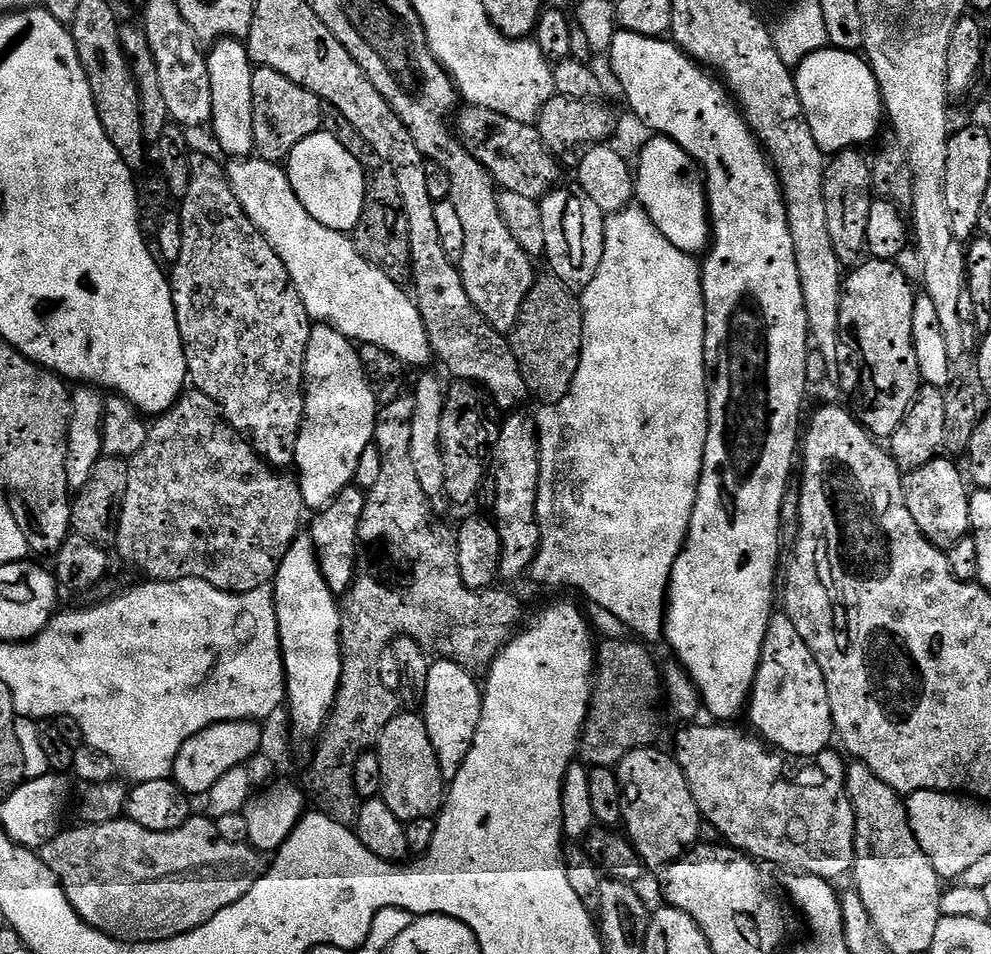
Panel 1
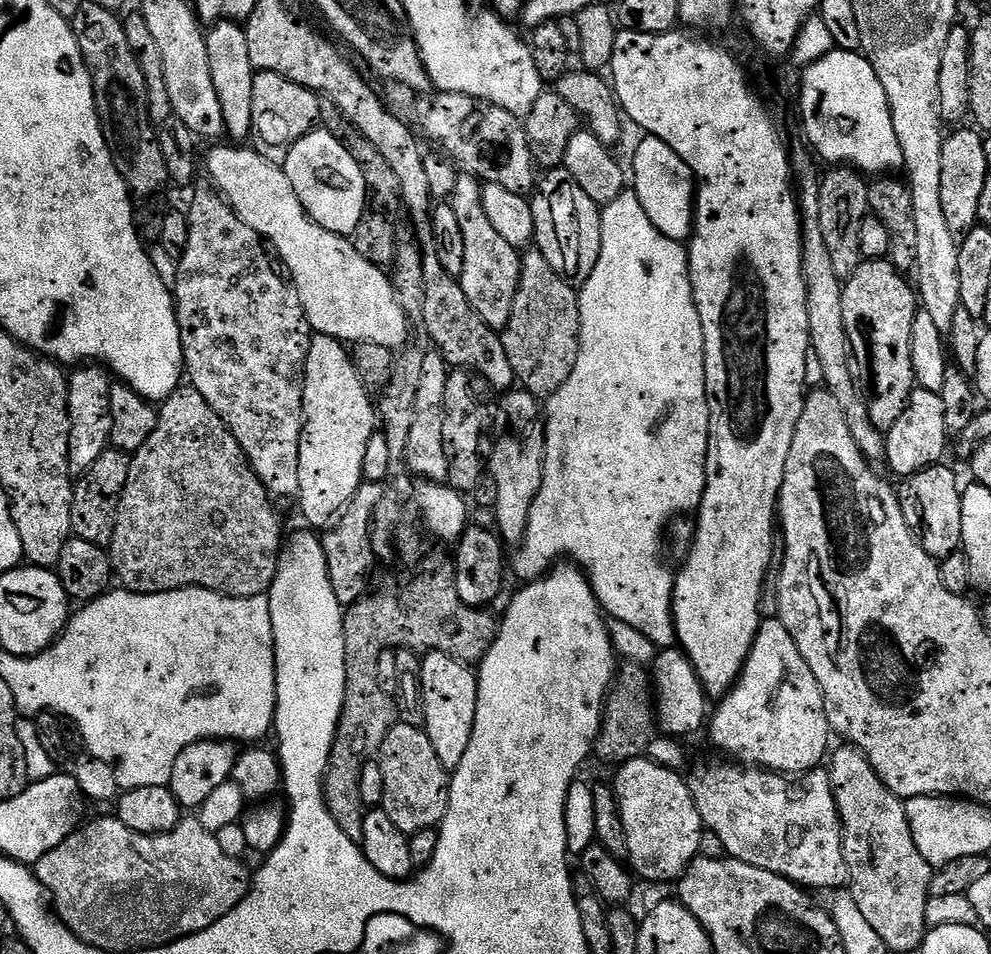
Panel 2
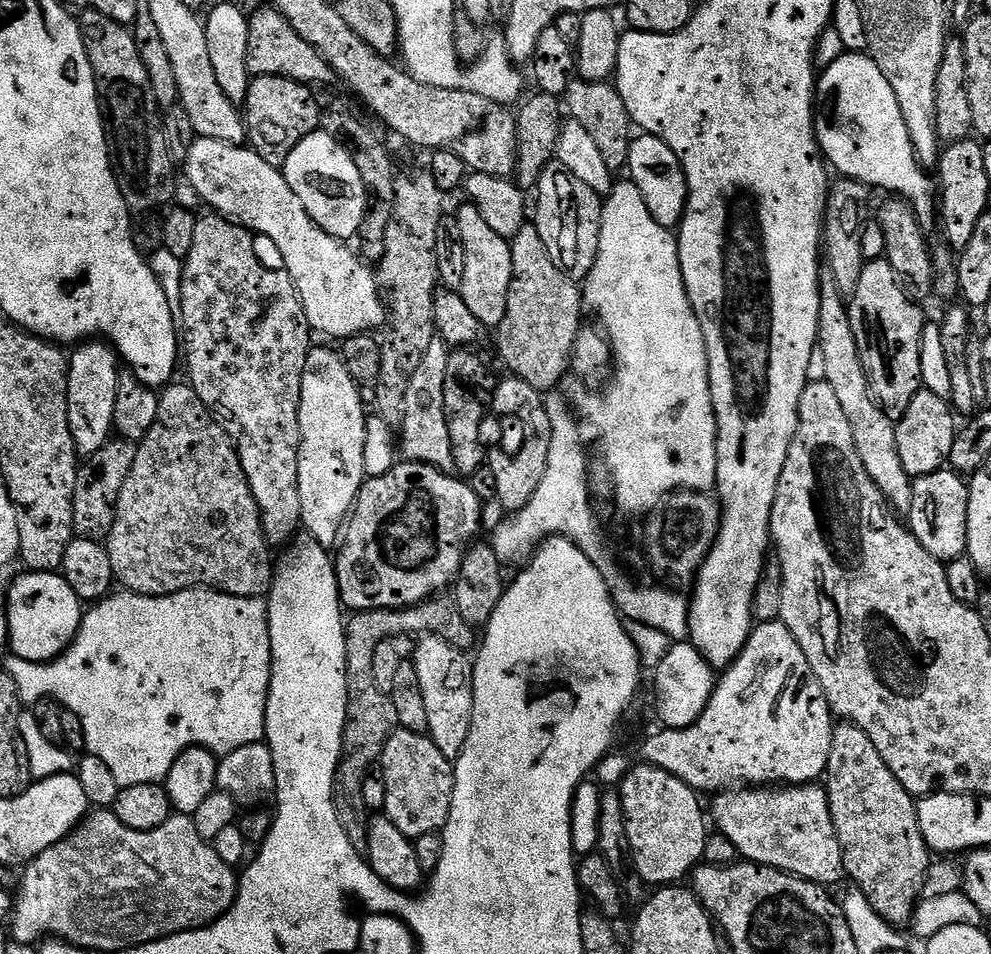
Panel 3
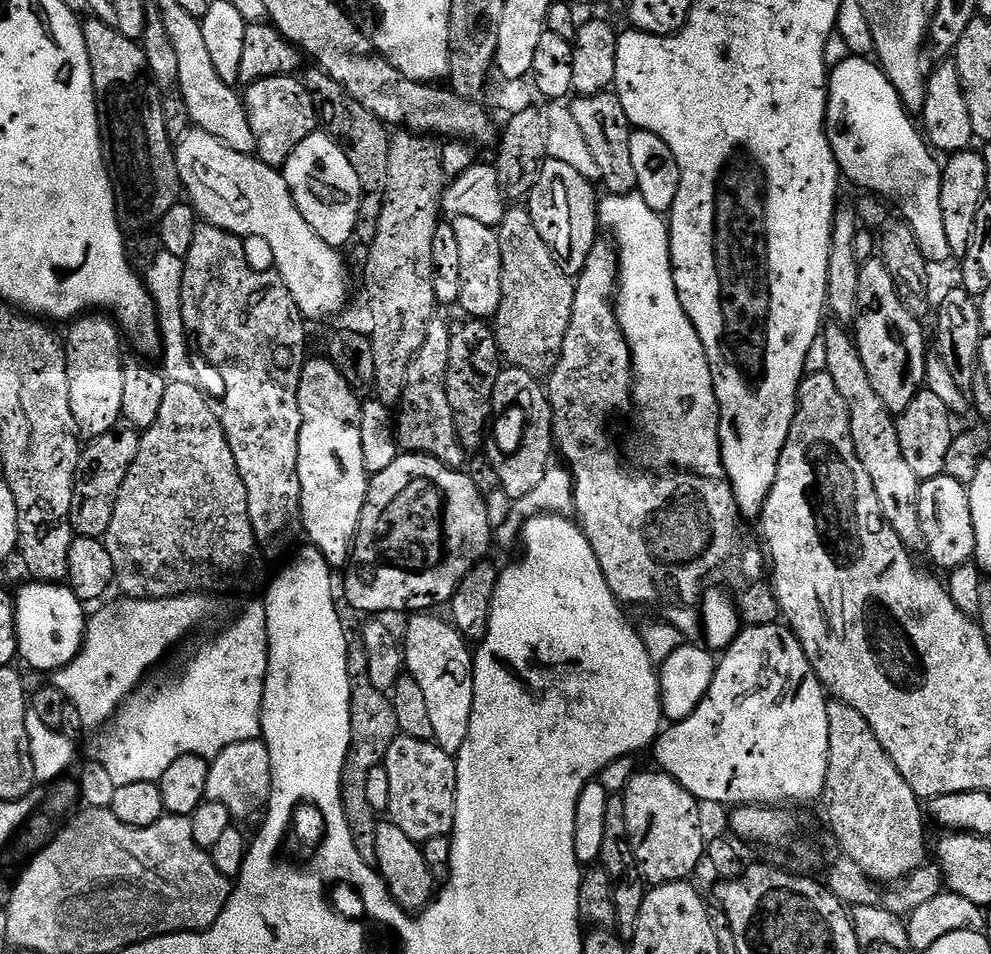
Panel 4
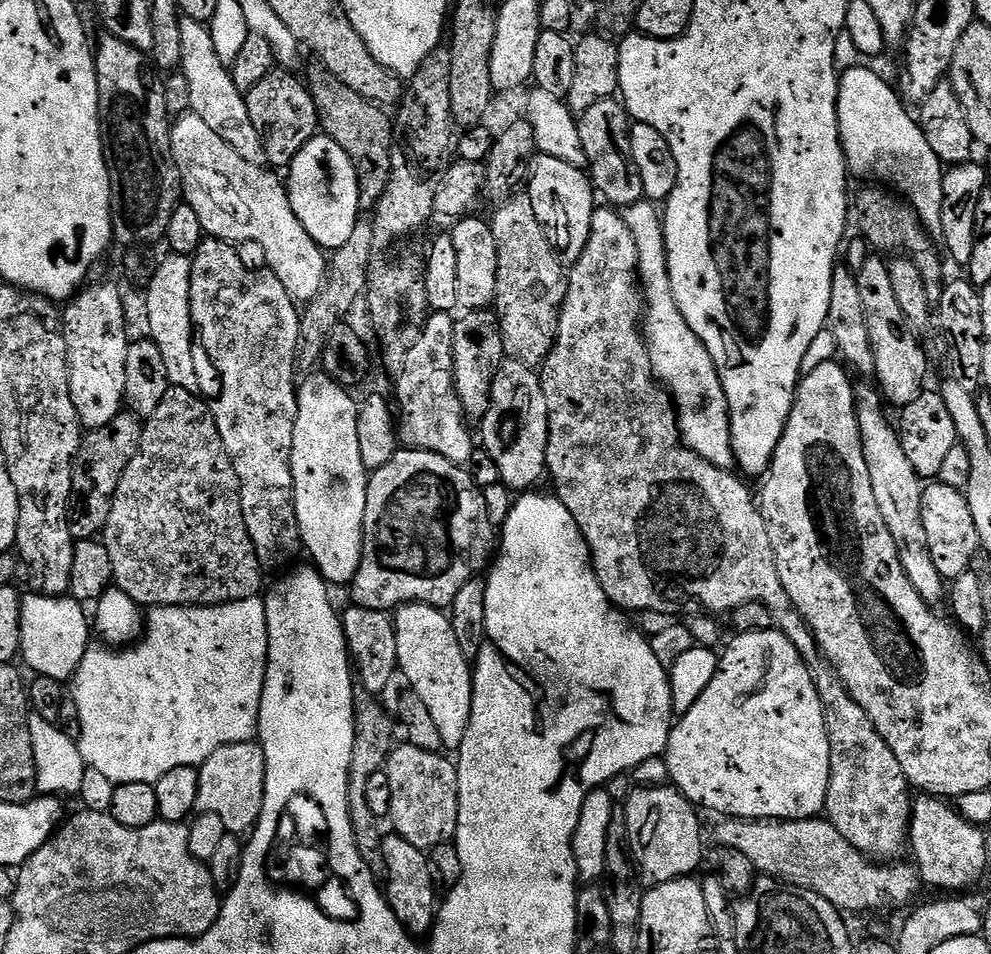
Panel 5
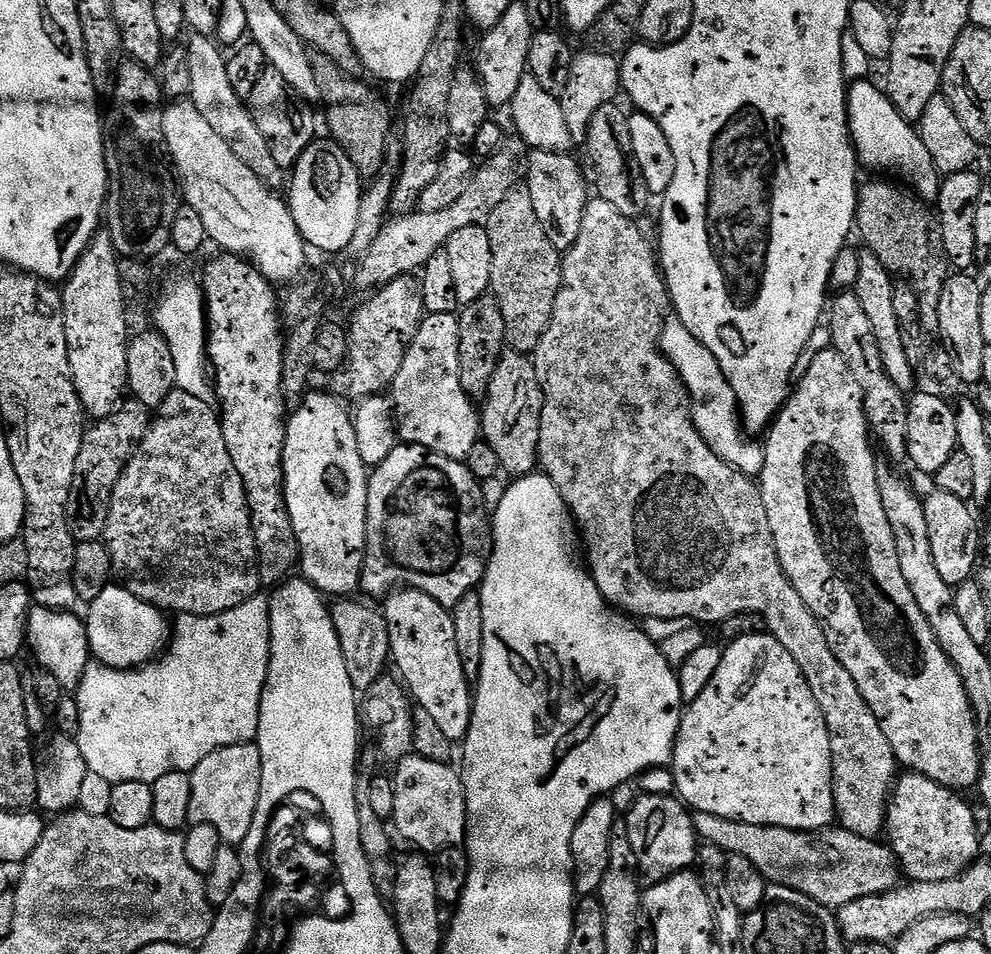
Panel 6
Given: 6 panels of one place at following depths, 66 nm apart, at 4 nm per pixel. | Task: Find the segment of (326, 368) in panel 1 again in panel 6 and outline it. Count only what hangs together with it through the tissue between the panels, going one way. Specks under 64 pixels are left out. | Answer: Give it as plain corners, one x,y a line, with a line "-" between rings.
309,391
293,411
297,412
287,417
288,433
284,439
284,497
294,534
298,538
298,568
303,579
309,580
325,597
348,598
359,589
360,575
364,569
370,472
358,455
358,438
354,438
349,409
344,409
340,405
343,403
335,395
325,392

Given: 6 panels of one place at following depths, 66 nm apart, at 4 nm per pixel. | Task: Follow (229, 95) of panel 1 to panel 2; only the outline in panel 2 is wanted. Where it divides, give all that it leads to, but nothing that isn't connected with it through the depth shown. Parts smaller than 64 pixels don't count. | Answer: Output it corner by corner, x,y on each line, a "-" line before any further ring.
222,20
218,24
211,25
206,32
206,54
210,54
210,74
214,78
214,90
218,94
218,102
222,102
222,118
227,139
232,142
244,142
252,134
252,99
254,98
254,78
250,62
249,47
247,46
247,34
239,23

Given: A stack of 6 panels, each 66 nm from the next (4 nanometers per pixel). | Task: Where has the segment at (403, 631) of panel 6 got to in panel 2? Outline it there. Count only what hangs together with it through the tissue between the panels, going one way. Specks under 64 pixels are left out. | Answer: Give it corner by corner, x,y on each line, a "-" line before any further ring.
429,652
423,657
422,686
424,687
424,726
430,742
434,746
434,754
438,754
438,762
453,773
466,754
466,746
470,746
470,734
474,734
474,714
478,702
476,689
477,673
472,672
463,660
456,660
447,652

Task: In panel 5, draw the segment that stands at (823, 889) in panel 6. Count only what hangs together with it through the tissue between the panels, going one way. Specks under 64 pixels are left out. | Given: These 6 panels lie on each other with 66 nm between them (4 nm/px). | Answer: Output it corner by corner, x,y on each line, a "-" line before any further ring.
724,818
719,823
715,842
719,847
746,854
746,858
754,862
757,873
822,894
822,898
839,908
841,913
907,909
917,903
916,895
922,889
922,881
915,866
869,860
850,846
826,818
782,821

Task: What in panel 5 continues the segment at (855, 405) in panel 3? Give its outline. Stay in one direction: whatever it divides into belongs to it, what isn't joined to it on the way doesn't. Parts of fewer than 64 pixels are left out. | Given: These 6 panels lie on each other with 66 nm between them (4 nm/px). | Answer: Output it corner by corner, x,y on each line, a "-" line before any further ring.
860,383
855,385
855,390
862,454
866,458
866,470
870,470
870,486
874,486
874,502
878,502
882,522
886,522
886,530
890,538
894,538
894,546
898,546
898,558
902,562
902,570
906,570
906,578
910,578
910,586
914,586
914,590
918,590
918,594
928,604
943,605
946,600
946,582
934,566
934,554
930,554
930,542
926,542
926,529
922,526
922,494
925,490
922,477
914,470
914,466
910,466
910,461
906,458
906,450
902,450
897,425
893,421
891,424
887,414
884,413
886,406
879,391
875,387
867,388
866,385

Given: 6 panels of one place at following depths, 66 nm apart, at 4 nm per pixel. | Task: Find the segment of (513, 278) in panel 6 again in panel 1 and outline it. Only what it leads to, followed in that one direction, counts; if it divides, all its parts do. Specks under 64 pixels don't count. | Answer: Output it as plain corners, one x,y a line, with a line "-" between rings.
551,274
537,275
530,294
526,294
526,302
516,319
516,326
510,333
510,343
514,350
514,358
518,358
518,370
522,370
522,378
526,382
529,393
533,397
544,400
545,405
556,404
570,390
574,382
574,374
578,374
578,362
582,354
582,338
584,337
584,309
580,306
580,296
557,277

